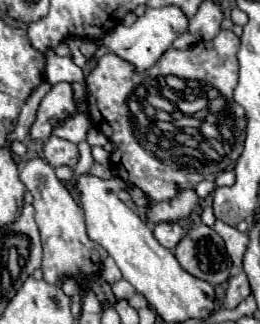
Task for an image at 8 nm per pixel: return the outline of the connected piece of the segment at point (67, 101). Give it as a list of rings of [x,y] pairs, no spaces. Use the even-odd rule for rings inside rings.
[[[59,82],[51,86],[51,90],[45,94],[45,98],[39,104],[31,136],[35,140],[45,140],[45,136],[49,136],[49,124],[55,124],[59,118],[63,118],[69,108],[75,108],[73,86],[69,82]]]

